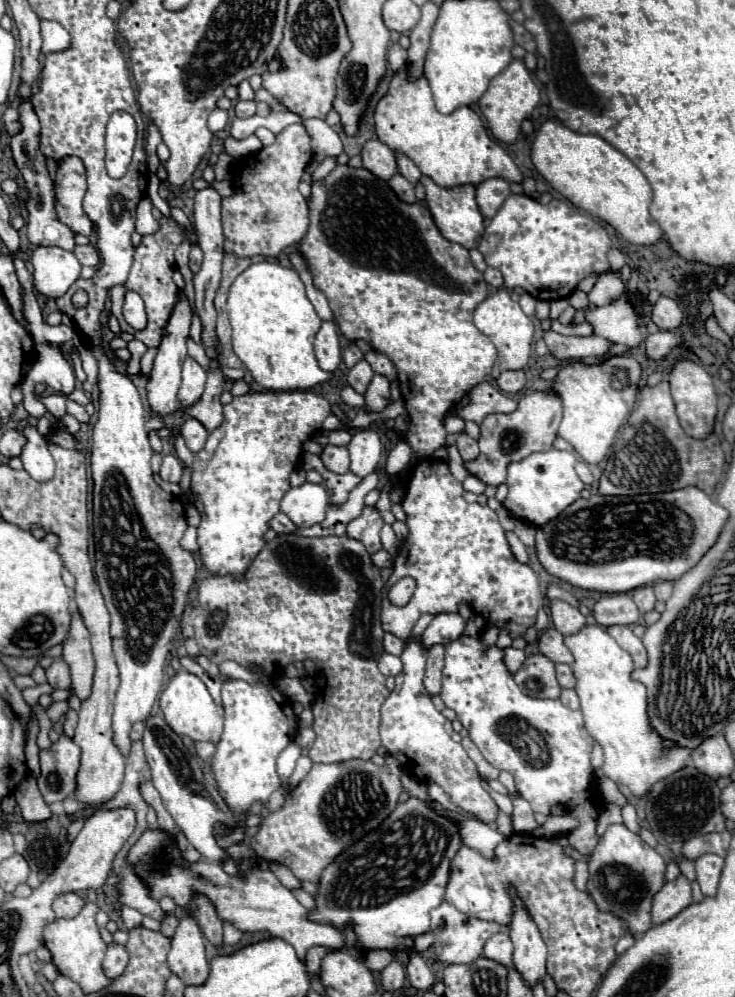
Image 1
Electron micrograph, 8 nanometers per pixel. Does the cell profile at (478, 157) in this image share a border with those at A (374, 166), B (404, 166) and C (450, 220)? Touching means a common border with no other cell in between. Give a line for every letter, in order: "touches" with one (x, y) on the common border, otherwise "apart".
A: touches (386, 145)
B: touches (410, 160)
C: touches (446, 187)

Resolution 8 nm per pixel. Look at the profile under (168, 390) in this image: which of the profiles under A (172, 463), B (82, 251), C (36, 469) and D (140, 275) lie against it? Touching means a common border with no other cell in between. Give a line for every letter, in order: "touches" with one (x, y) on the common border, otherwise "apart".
A: apart
B: apart
C: apart
D: touches (168, 317)

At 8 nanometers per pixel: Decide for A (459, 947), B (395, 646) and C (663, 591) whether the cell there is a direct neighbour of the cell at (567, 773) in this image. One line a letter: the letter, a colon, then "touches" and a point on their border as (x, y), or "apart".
A: apart
B: apart
C: apart

